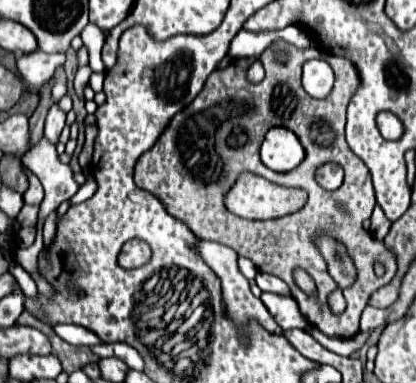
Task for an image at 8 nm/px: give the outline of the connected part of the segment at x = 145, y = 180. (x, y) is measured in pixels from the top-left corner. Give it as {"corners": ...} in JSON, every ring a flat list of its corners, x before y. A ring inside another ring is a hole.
{"corners":[[274,44,266,48,258,58,266,70,266,76,258,84,250,84,248,68,254,64,254,58,238,58,232,60,230,66,212,72,208,84,204,84,204,92,172,118,172,124,164,130,164,136,156,142,156,148,148,150,136,162,134,182,138,188,152,192,158,196,174,218,188,224,188,228,202,240,212,240,236,250,238,256,250,258,260,272,274,274,282,278,292,298,298,302,302,316,308,324,316,326,328,338,344,338,352,340,360,334,360,314,368,306,370,296,386,286,396,270,396,256,388,250,384,240,372,236,370,230,364,230,362,222,372,216,372,208,376,204,374,186,368,168,362,160,348,148,344,138,344,124,346,124,346,106,350,102,352,92,356,90,358,76,356,68,350,60,330,56,320,48,280,48],[278,54,286,54,284,62,278,62],[312,58,324,58,334,74,334,90,328,98,316,100,306,94,302,88,302,66],[272,126,284,126,292,130,306,150,306,158,300,166,290,172,278,174,266,168,260,160,260,140,264,140,266,132],[326,162,336,162,344,168,344,182,338,190,326,190,318,184,316,172],[242,172,258,174,270,182,276,182,286,188,304,188,308,194,306,204,280,220,246,220,230,212,224,204,228,190,236,184],[338,202,346,204,348,214,340,214],[328,230,336,234,334,238,344,242,354,256,354,264,358,268,358,280,352,288,342,290,346,298,346,310,342,314,334,314,328,306,328,296,336,290,336,282,328,276,324,258,314,248,312,238,316,232],[380,260,386,266,386,274,378,278,374,274,374,262],[294,268,304,268,316,282,318,288,318,304,316,298,306,296,292,278]]}

